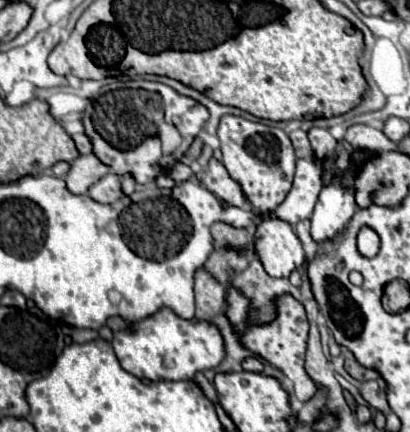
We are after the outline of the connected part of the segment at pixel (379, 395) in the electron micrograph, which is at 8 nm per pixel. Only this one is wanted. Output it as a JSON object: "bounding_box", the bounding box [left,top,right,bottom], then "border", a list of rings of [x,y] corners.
{"bounding_box":[361,376,389,414],"border":[[[381,376],[377,380],[363,382],[361,394],[373,408],[381,410],[383,414],[389,414],[389,404],[387,404],[387,396],[385,396],[385,380],[381,380]]]}

